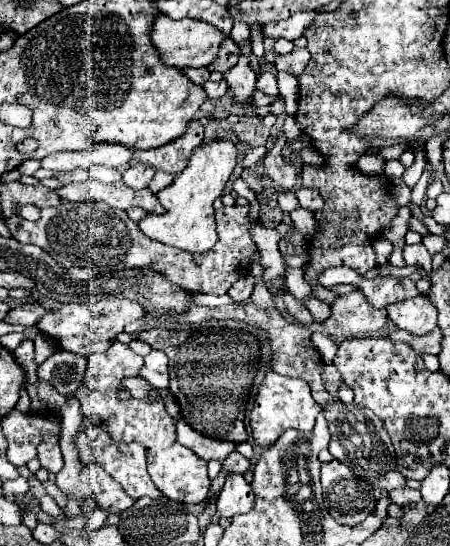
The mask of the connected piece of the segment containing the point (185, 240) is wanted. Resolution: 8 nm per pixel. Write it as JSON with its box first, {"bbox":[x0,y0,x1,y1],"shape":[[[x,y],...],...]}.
{"bbox":[139,140,237,254],"shape":[[[219,140],[197,148],[191,156],[191,164],[175,176],[175,182],[157,194],[159,202],[167,210],[165,214],[147,214],[139,220],[139,228],[151,240],[157,240],[167,246],[175,246],[185,252],[201,254],[207,252],[215,240],[215,220],[213,220],[213,202],[221,196],[233,168],[237,164],[237,148],[229,140]]]}

